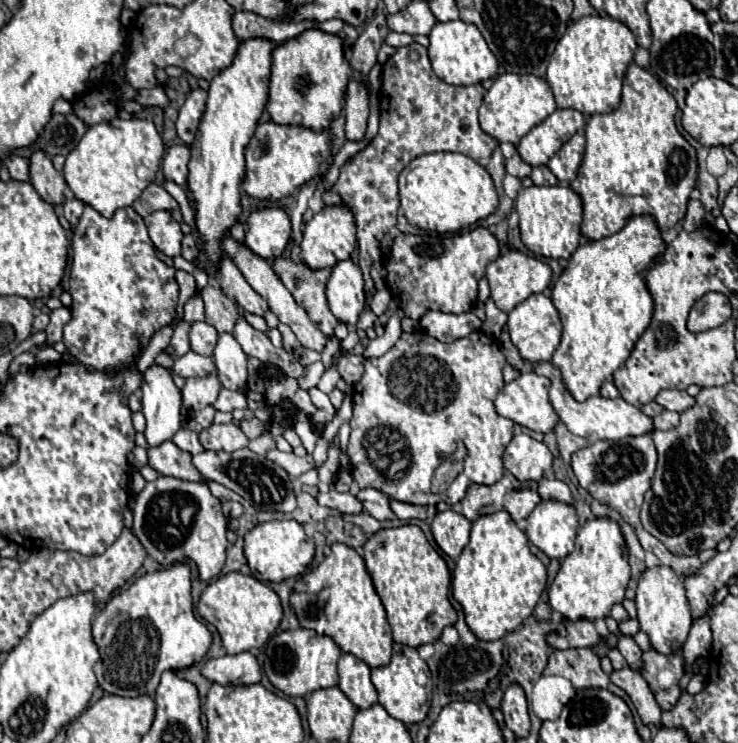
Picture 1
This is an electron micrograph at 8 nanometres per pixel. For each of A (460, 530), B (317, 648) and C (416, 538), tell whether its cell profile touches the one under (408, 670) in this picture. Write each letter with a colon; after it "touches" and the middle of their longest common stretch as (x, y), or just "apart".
A: apart
B: apart
C: touches (405, 645)

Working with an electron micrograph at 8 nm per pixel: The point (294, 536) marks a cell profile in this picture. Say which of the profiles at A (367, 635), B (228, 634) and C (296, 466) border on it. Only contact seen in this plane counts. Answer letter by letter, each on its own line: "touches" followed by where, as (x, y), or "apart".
A: touches (306, 571)
B: touches (259, 579)
C: apart

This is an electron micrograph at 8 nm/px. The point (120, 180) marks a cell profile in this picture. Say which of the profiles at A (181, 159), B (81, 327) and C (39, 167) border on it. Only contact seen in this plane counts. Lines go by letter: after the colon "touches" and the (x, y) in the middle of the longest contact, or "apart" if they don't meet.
A: touches (162, 158)
B: touches (105, 215)
C: touches (65, 180)

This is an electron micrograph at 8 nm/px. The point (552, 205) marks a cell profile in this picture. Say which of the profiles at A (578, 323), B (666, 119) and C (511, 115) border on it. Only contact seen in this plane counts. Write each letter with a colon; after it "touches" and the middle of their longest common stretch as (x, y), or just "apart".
A: touches (575, 249)
B: touches (582, 208)
C: apart

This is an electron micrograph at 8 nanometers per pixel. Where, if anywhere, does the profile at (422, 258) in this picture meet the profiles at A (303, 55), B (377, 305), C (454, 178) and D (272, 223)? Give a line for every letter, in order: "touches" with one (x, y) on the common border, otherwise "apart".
A: apart
B: touches (389, 291)
C: touches (445, 234)
D: apart

